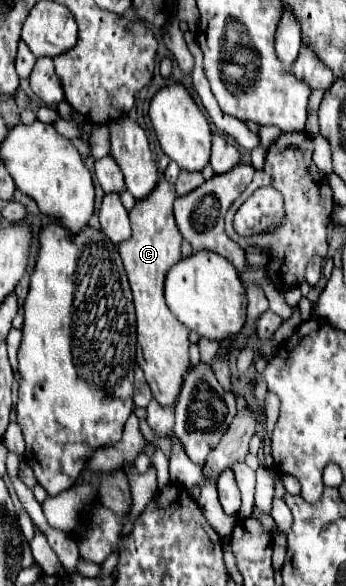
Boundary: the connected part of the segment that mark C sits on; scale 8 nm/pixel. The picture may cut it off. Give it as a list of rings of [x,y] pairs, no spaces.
[[[162,175],[152,189],[150,195],[138,199],[130,211],[132,235],[124,243],[118,245],[120,257],[128,271],[134,305],[136,305],[136,329],[138,329],[138,345],[142,347],[144,361],[140,367],[144,369],[146,381],[160,405],[174,405],[184,381],[184,373],[190,367],[188,361],[188,329],[174,319],[172,311],[168,311],[164,303],[164,275],[166,271],[180,261],[180,245],[182,235],[174,223],[172,203],[176,199],[176,189]]]

